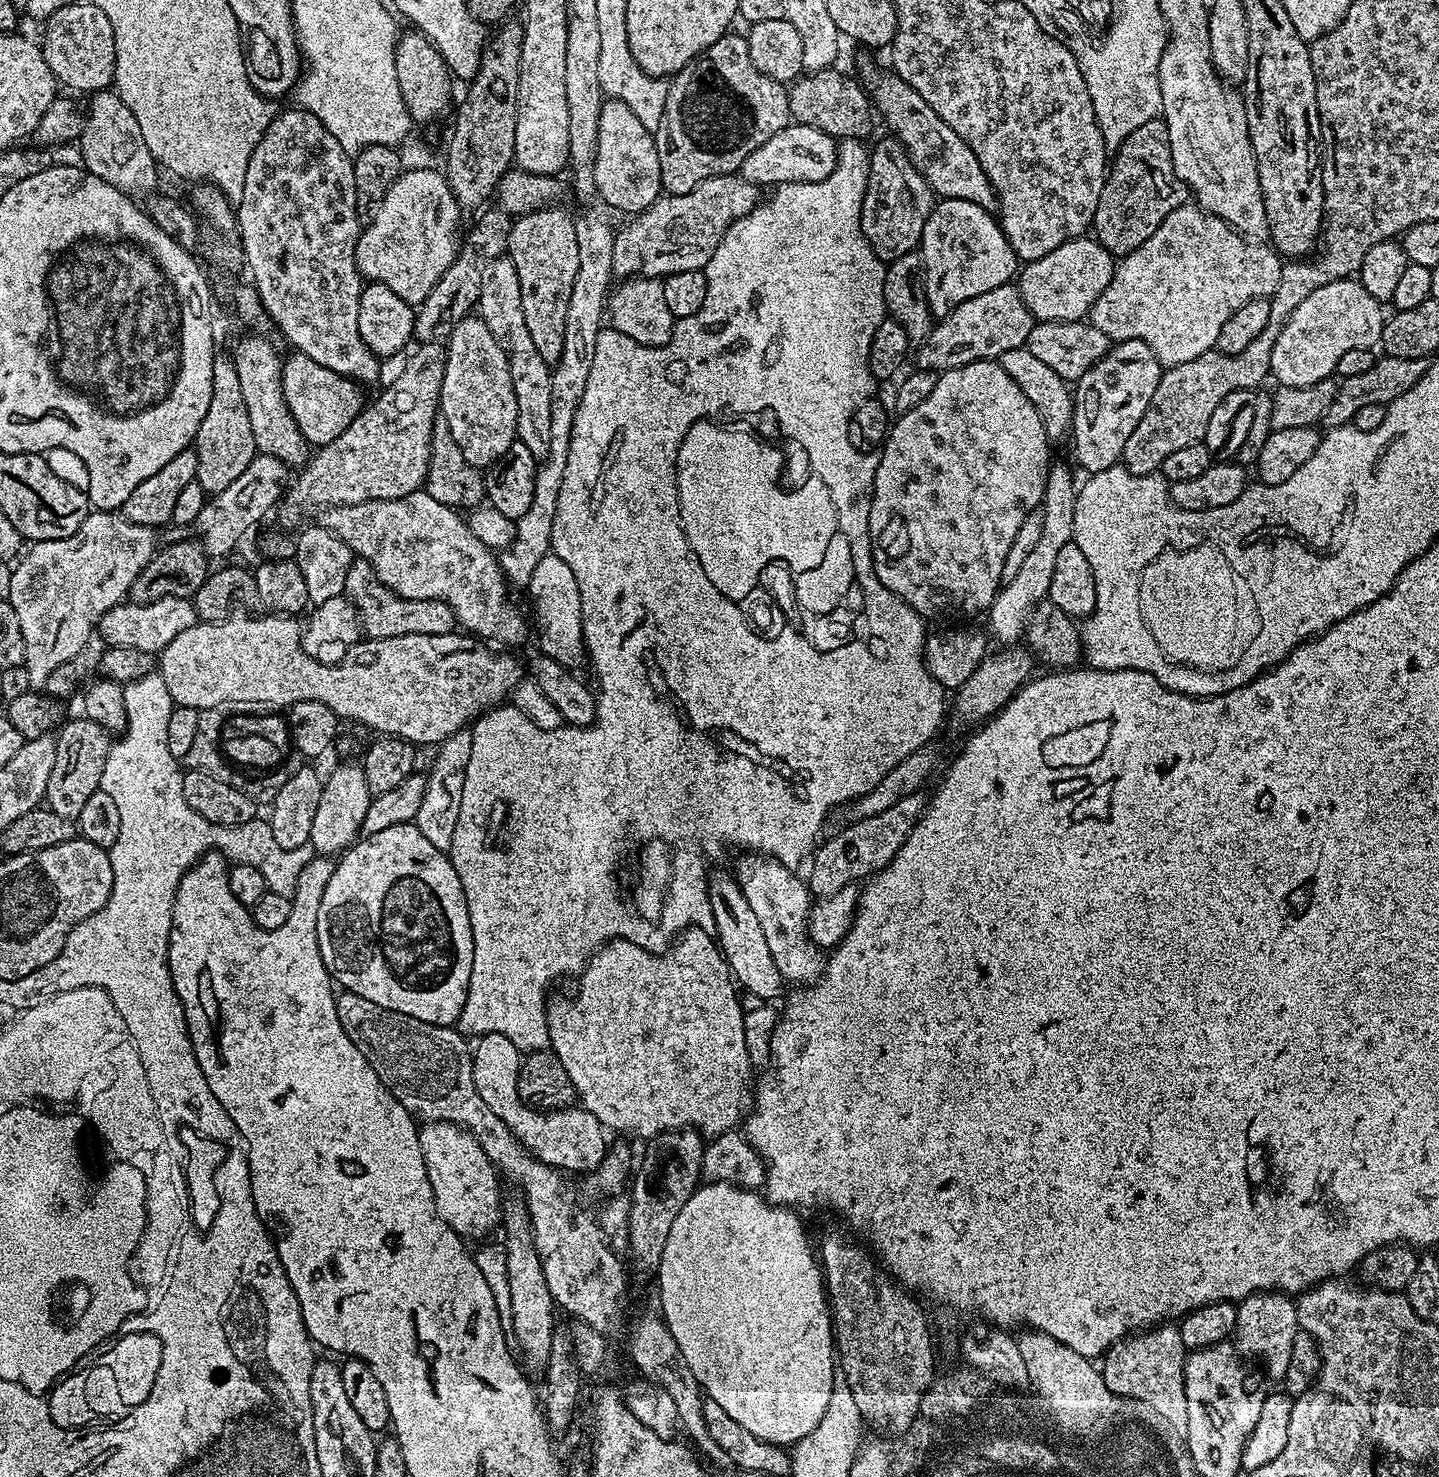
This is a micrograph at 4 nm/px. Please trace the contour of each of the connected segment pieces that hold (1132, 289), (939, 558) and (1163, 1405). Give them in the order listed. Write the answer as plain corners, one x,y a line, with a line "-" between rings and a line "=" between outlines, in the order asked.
1185,202
1166,214
1166,222
1162,222
1162,226
1158,226
1142,246
1138,246
1138,250
1117,263
1110,286
1106,286
1096,299
1090,322
1102,330
1109,341
1146,342
1165,369
1182,362
1194,362
1194,358
1216,348
1218,333
1238,306
1246,306
1246,302
1254,298
1271,297
1274,286
1278,286
1281,263
1275,248
1264,242
1249,242
1222,218
1209,216
1195,203
=
979,360
961,368
952,368
948,372
939,373
934,390
919,402
918,406
895,417
894,423
888,429
888,438
879,453
877,474
872,487
868,536
872,539
873,568
882,586
889,588
895,596
902,597
928,622
948,620
951,616
972,616
975,612
987,613
1002,587
1002,566
1006,566
1006,554
1010,554
1010,546
1014,546
1014,538
1018,530
1022,530
1026,514
1030,514
1030,510
1041,507
1044,503
1046,478
1050,461
1053,459
1051,447
1053,448
1053,445
1046,434
1044,420
1034,408
1034,402
1030,402
1030,398
1022,394
1022,386
1018,386
1018,382
1014,382
1014,378
1006,374
1006,370
1002,370
997,361
=
1168,1323
1129,1334
1112,1345
1102,1357
1102,1371
1106,1386
1117,1398
1125,1396
1145,1404
1162,1423
1169,1424
1177,1434
1183,1434
1186,1430
1184,1361
1189,1349
1184,1347
1179,1327

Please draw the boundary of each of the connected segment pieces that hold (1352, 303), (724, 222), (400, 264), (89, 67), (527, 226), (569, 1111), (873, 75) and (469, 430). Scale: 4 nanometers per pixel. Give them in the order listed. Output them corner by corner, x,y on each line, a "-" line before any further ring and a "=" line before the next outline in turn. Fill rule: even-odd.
1349,278
1346,280
1335,280
1310,294
1294,314
1282,326
1282,334
1278,334
1278,342
1274,342
1274,350
1270,354
1272,363
1271,375
1276,376
1277,385
1286,386
1310,386
1319,380
1327,380
1335,373
1338,366
1338,358
1349,350
1359,348
1375,349
1380,344
1380,335
1384,332
1384,321
1386,312
1383,312
1381,301
1375,300
1360,285
1359,279
=
739,174
731,176
711,176
694,186
686,194
677,196
661,195
644,212
637,212
623,229
617,231
614,242
614,260
612,274
616,278
631,278
633,276
651,276
663,278
670,274
678,274
682,270
703,270
708,265
714,250
722,242
726,230
738,218
750,214
762,199
762,188
759,184
752,184
744,180
=
409,168
401,171
400,177
386,190
382,206
370,223
363,225
357,240
357,270
368,282
379,282
390,286
405,302
419,306
428,297
440,276
454,262
462,245
460,232
462,209
454,198
448,177
436,168
=
73,2
70,6
62,6
62,10
54,10
54,14
49,16
44,28
44,40
42,39
42,47
44,50
44,57
50,66
50,70
55,74
57,81
61,85
64,84
68,88
77,88
80,92
88,92
87,94
95,94
111,89
116,78
116,47
114,46
114,26
110,26
110,18
106,18
106,14
102,14
102,10
98,10
98,6
94,6
91,2
=
545,206
537,212
525,212
512,220
509,230
507,259
518,270
520,293
522,294
522,312
526,318
526,330
530,330
530,338
534,338
534,346
538,346
538,354
550,366
555,366
558,358
562,358
562,342
566,334
566,312
570,306
570,292
574,290
574,274
578,274
578,238
577,221
564,208
=
488,1032
486,1035
479,1037
472,1050
472,1070
471,1074
474,1079
474,1088
478,1091
478,1094
482,1097
482,1102
485,1102
494,1114
497,1114
508,1129
514,1134
520,1142
522,1142
524,1148
527,1149
532,1156
536,1156
540,1161
544,1161
557,1170
568,1172
588,1172
593,1173
597,1166
602,1162
602,1158
608,1149
608,1141
606,1142
604,1135
606,1135
603,1124
598,1122
598,1118
595,1118
594,1114
590,1114
589,1111
583,1109
580,1106
573,1106
565,1109
533,1109
529,1105
522,1102
516,1103
517,1105
512,1108
512,1100
515,1099
515,1091
513,1083
510,1081
510,1076
506,1073
500,1073
500,1070
508,1070
512,1066
510,1060
510,1054
515,1051
514,1042
510,1041
504,1034
494,1034
=
868,60
861,62
858,76
870,93
875,111
884,115
890,126
889,131
904,144
911,156
911,164
923,174
924,180
931,186
935,195
943,199
974,202
991,213
999,209
993,184
982,170
977,155
949,126
947,119
914,90
912,84
906,83
899,75
888,70
880,76
879,70
872,68
=
476,314
455,321
447,336
439,415
446,418
446,426
450,426
450,434
458,442
458,450
462,450
462,458
470,466
486,470
516,441
518,398
514,396
508,355
498,338
490,334
490,326

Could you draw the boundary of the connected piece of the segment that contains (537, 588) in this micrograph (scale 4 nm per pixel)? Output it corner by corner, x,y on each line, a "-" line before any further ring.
549,552
538,562
531,575
531,581
526,585
534,608
534,628
538,630
539,651
554,658
560,665
571,668
585,663
587,647
584,643
584,627
582,626
581,594
574,572
556,553

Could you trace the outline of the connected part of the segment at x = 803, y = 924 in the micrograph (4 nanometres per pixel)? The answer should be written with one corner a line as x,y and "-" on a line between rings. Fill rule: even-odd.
744,854
734,869
734,877
758,918
782,980
792,986
808,986
824,973
826,956
820,953
821,945
811,940
810,893
807,883
796,874
767,854

